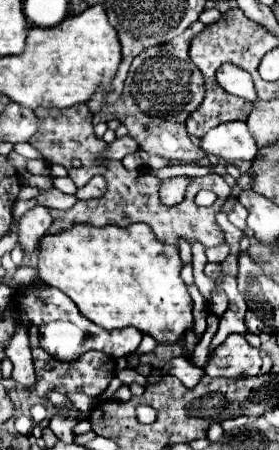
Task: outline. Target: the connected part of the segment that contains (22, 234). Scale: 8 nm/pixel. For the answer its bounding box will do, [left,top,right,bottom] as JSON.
[17,207,51,255]

